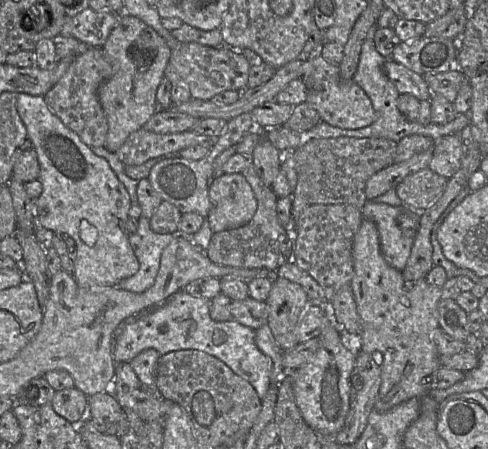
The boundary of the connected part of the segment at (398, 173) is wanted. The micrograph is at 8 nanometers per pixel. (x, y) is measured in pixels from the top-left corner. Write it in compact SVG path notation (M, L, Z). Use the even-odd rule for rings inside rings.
M433 146L411 159L393 163L378 171L366 182L365 195L368 200L381 196L395 187L408 175L429 167L433 156Z

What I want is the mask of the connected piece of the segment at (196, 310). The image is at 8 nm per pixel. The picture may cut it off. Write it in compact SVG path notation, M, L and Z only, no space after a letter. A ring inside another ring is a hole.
M182 290L174 293L162 306L125 327L116 341L113 353L115 363L130 363L147 349L155 349L160 355L177 350L200 350L218 358L248 381L262 399L271 386L272 360L257 347L255 330L234 319L215 322L210 315L210 301L196 291Z

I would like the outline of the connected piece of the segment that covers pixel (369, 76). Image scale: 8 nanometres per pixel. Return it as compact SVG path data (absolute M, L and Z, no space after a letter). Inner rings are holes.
M377 25L371 27L363 42L358 68L353 77L353 81L358 84L370 98L376 112L376 120L370 126L355 130L338 128L321 121L307 135L305 135L305 138L383 138L398 143L402 138L410 135L424 135L432 140L437 140L445 135L459 134L470 124L469 114L457 115L454 120L446 124L436 124L432 122L427 125L422 125L419 122L408 121L402 115L398 108L398 98L400 93L397 91L394 84L388 79L384 71L384 64L387 61L387 58L382 56L375 48L374 34L377 27Z

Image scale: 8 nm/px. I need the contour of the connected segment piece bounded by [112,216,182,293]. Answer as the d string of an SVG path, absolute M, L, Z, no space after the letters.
M140 217L137 231L129 236L129 243L139 262L139 270L132 277L112 287L134 293L149 289L158 274L162 252L178 235L182 234L155 233L150 227L150 219Z

